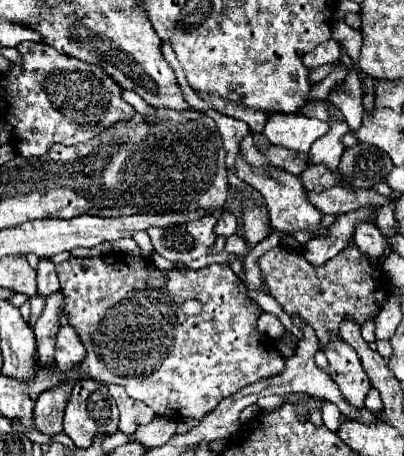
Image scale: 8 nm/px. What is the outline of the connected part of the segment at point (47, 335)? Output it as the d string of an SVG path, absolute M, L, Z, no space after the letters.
M56 292L52 298L48 298L46 308L34 326L40 366L48 366L50 370L54 368L52 366L54 364L54 346L56 346L56 332L60 328L62 306L64 306L64 296L60 292Z

